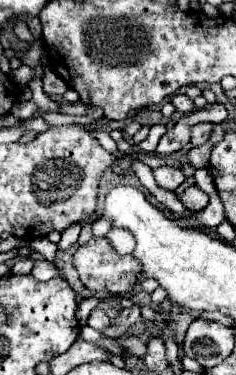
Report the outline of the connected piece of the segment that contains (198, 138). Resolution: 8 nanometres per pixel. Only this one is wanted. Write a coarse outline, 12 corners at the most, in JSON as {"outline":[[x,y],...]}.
{"outline":[[208,122],[192,126],[190,144],[202,146],[210,138]]}

